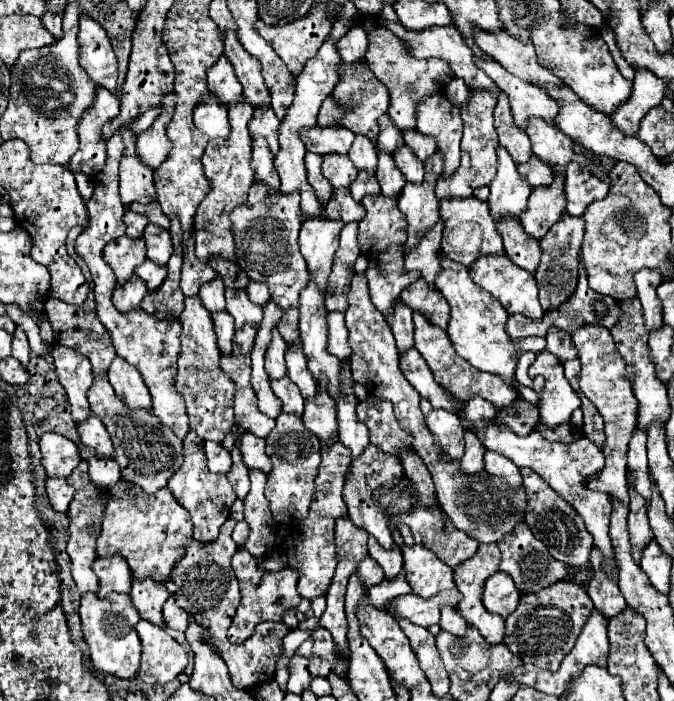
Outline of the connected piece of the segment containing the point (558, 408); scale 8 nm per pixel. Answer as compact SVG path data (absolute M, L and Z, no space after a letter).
M541 352L529 368L529 376L537 374L545 378L545 388L539 394L541 422L547 428L559 428L561 424L569 424L569 418L573 410L579 408L581 400L563 376L563 366L557 364L557 360L549 356L549 352Z

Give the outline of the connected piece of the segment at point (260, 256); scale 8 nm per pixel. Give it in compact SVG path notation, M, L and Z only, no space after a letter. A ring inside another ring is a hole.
M253 184L249 198L231 212L237 262L251 280L269 284L271 298L281 306L283 316L277 324L279 334L291 346L299 342L299 296L309 282L305 260L299 252L299 230L301 230L301 208L297 208L297 194L281 196L275 192L267 196L261 184Z

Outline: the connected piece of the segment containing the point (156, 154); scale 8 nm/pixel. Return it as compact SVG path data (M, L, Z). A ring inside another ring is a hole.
M167 94L163 98L163 104L165 104L165 108L153 122L153 128L149 128L149 132L145 132L145 134L141 132L141 136L137 136L137 156L151 170L157 170L167 160L169 152L173 150L173 142L169 140L169 136L165 132L167 124L171 122L171 116L173 116L173 94Z

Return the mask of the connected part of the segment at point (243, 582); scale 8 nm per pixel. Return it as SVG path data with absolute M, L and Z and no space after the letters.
M239 548L233 556L233 570L241 588L241 604L227 634L231 644L243 644L247 638L251 638L259 622L283 620L283 612L289 608L296 608L296 613L305 613L310 609L311 601L301 600L301 596L297 596L297 572L291 568L283 568L279 572L259 572L257 560L245 552L245 548Z

